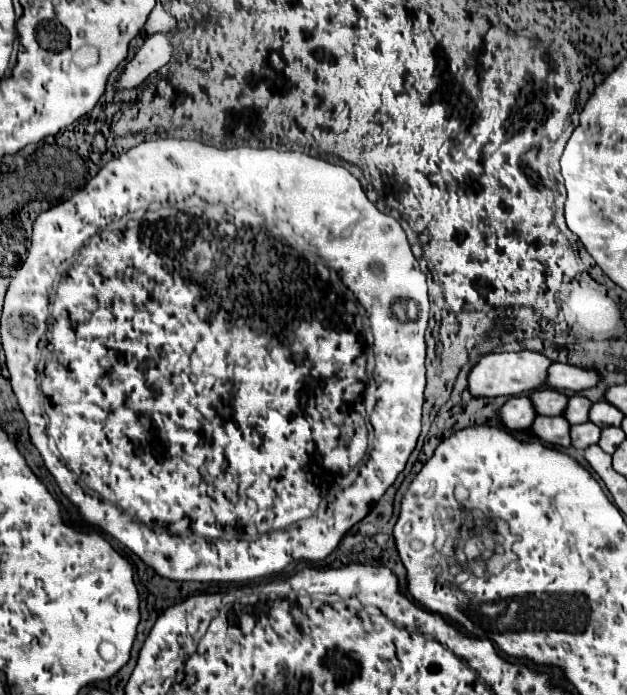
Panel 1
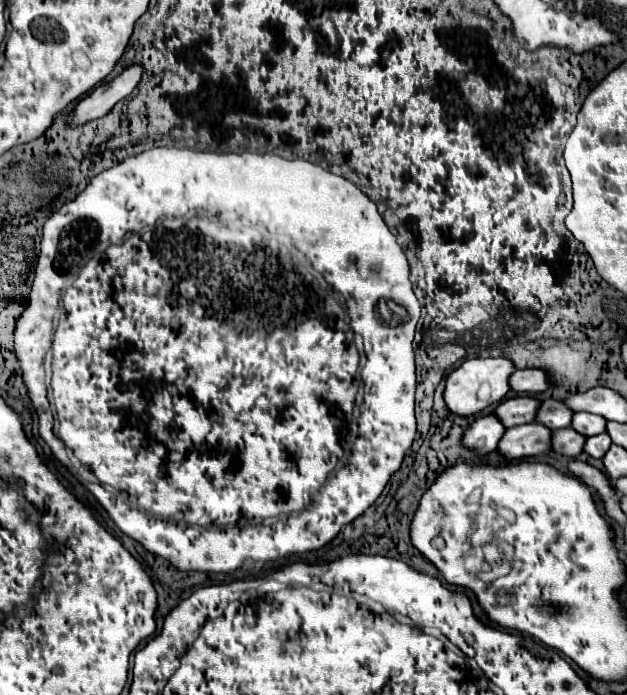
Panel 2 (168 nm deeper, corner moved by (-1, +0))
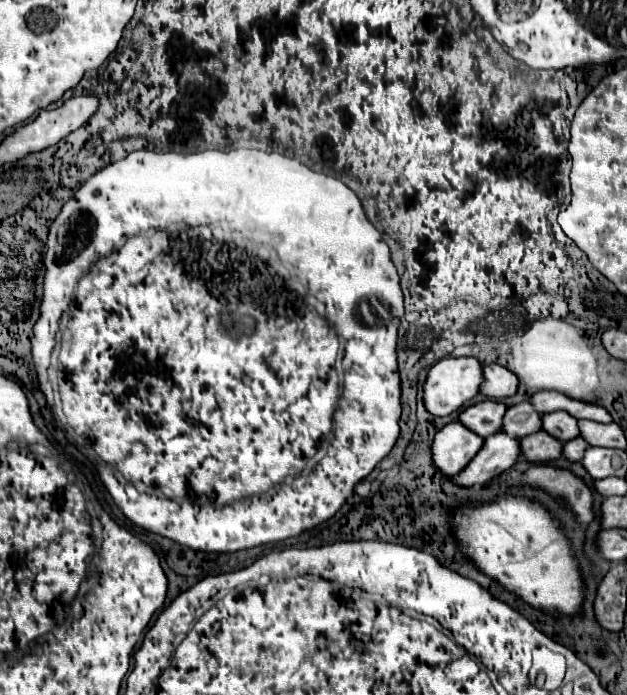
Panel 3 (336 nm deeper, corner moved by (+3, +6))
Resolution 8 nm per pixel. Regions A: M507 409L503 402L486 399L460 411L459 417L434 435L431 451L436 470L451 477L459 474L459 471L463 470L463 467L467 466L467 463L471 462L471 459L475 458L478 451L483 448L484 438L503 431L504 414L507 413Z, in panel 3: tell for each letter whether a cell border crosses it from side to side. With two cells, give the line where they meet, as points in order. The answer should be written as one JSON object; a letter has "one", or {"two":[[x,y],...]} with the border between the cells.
{"A":{"two":[[455,419],[462,422],[469,429],[472,429],[483,439]]}}

